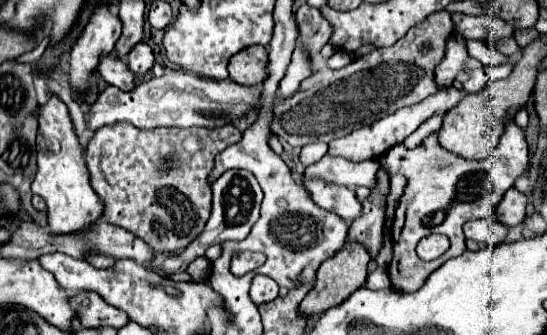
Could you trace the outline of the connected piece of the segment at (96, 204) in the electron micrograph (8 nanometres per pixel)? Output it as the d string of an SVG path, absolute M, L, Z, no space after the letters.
M49 95L49 101L37 107L35 119L39 123L37 131L39 171L35 175L35 181L31 183L31 193L37 193L45 199L49 227L53 233L81 231L101 217L103 203L89 185L89 171L81 157L81 145L73 131L67 105L57 95Z

